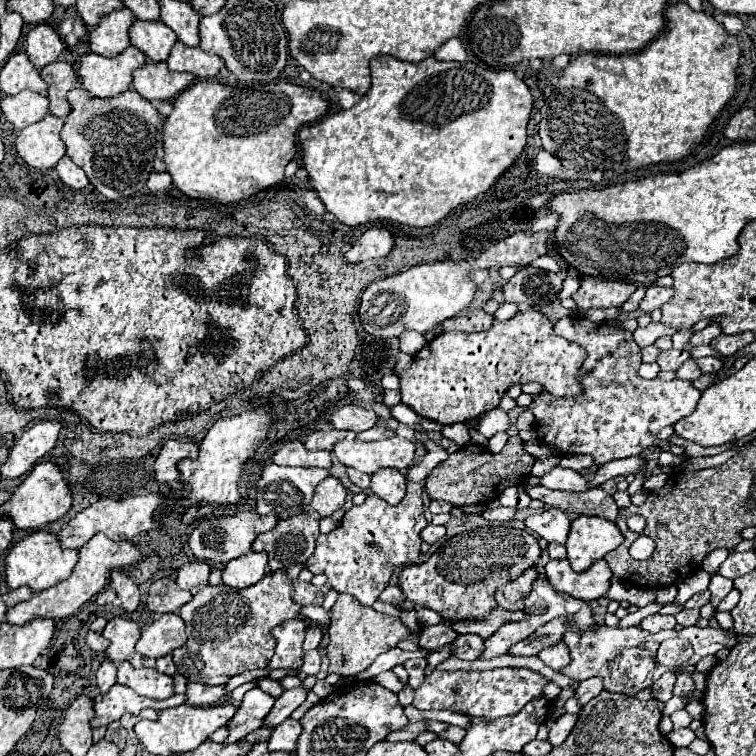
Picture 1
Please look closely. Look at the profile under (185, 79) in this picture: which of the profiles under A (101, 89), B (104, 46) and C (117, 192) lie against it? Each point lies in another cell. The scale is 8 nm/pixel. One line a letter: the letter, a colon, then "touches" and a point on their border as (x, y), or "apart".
A: touches (134, 70)
B: apart
C: touches (140, 94)

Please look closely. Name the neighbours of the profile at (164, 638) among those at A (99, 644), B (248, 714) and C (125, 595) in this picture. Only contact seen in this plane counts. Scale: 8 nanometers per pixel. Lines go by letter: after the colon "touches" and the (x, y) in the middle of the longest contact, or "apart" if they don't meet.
A: apart
B: apart
C: apart

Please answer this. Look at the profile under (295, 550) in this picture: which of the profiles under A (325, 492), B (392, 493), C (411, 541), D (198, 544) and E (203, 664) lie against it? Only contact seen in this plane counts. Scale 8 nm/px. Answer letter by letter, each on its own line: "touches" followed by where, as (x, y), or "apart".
A: touches (314, 511)
B: apart
C: touches (314, 547)
D: touches (263, 532)
E: touches (276, 570)

